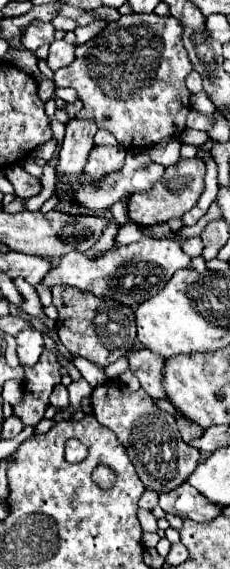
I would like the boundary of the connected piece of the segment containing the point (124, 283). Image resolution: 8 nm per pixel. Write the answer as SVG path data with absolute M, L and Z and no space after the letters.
M143 237L141 241L109 251L101 259L95 259L95 261L87 259L79 251L71 251L65 257L61 257L59 263L43 277L43 285L49 291L57 285L77 287L85 293L105 297L127 307L137 307L141 305L141 301L155 297L161 291L161 287L165 287L167 281L173 277L173 273L179 269L185 269L189 261L191 257L183 253L179 243L169 241L169 239L157 241L157 239Z

